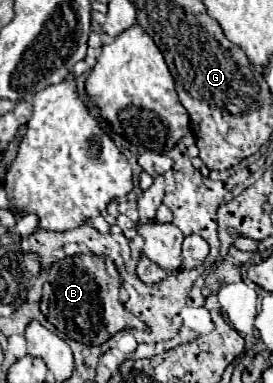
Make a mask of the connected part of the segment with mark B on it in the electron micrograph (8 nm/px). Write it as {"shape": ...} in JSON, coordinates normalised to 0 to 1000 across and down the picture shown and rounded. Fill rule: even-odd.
{"shape":[[[297,663],[245,668],[238,679],[216,679],[187,695],[187,710],[158,742],[150,815],[223,872],[326,903],[370,903],[429,867],[473,856],[546,867],[546,851],[531,841],[516,841],[451,804],[451,794],[436,789],[436,752],[436,710],[421,689],[392,674]]]}

